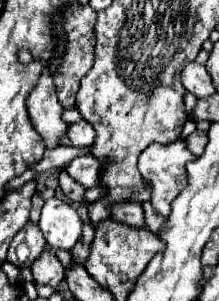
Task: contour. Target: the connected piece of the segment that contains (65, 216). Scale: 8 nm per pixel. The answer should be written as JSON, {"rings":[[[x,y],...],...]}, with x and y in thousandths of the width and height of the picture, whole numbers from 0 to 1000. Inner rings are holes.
{"rings":[[[219,661],[192,688],[183,761],[247,827],[329,834],[374,787],[374,734],[329,681],[274,661]]]}

